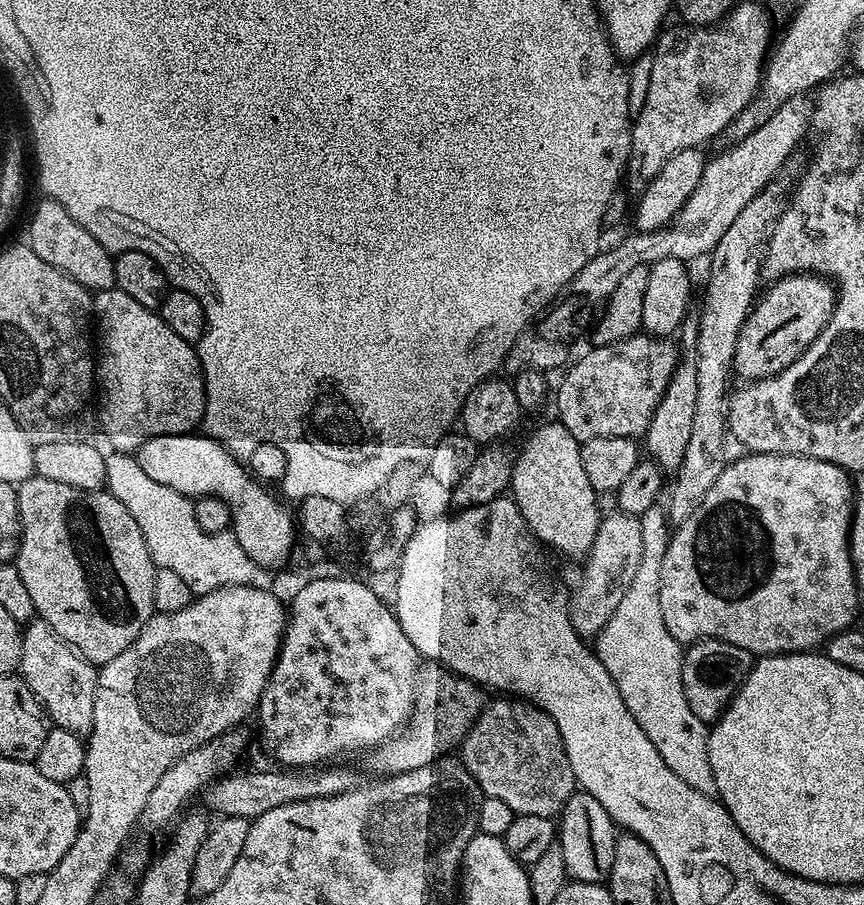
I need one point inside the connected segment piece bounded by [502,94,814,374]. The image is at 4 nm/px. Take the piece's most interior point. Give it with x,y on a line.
729,180

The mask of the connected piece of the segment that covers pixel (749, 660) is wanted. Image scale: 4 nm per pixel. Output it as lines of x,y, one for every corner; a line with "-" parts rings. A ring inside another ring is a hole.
697,640
685,651
682,662
682,690
686,690
686,703
690,705
690,710
694,710
702,721
719,720
753,663
752,653
738,646
721,640

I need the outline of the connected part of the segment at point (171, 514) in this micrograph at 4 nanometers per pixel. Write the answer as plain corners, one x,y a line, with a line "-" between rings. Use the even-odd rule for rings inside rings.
115,450
109,451
105,455
104,461
106,462
106,470
104,471
104,488
113,496
118,498
118,502
122,502
122,506
126,506
126,510
130,510
130,515
134,517
134,522
138,522
138,530
142,530
142,538
146,538
146,546
150,550
150,558
152,563
157,568
165,568
166,570
174,570
174,574
178,574
179,577
186,582
186,586
190,586
190,590
196,596
205,596
208,592
213,592
219,588
225,588
226,586
246,586
250,585
251,588
267,588
271,589
272,576
271,571
265,570
257,566
252,560
247,558
239,558
240,560
228,560
228,544
230,548
230,536
228,532
219,532
218,534
206,534
202,530
202,526
198,526
198,522
194,522
194,514
192,513
192,500
189,497
178,494
172,488
166,487
164,484
154,482
154,478
149,478
147,474
142,474
142,466
138,466
135,459
127,452
118,452

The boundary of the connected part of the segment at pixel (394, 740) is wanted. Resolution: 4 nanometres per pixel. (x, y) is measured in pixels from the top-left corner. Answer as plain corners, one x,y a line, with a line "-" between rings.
428,662
418,673
416,703
412,705
412,717
399,734
387,739
375,750
367,753
366,760
379,777
397,776
410,770
432,764
441,759
452,747
459,745
472,729
472,724
486,707
485,689
464,676

